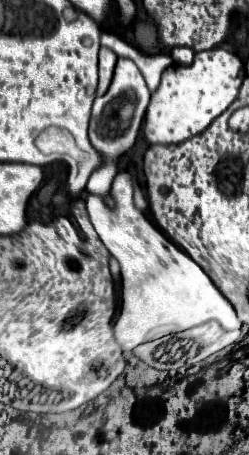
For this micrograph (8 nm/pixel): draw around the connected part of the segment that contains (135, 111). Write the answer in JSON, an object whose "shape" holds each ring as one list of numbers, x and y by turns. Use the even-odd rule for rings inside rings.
{"shape":[[120,57,114,69,114,79,108,91,102,97,96,97,92,105,88,136,92,146,103,156,103,164,95,170,86,185,89,194,96,194,104,198,109,207,114,205,110,196,110,188,114,177,118,173,119,158,133,147,150,101,150,91,146,81,132,59],[124,123,124,125,120,125]]}

